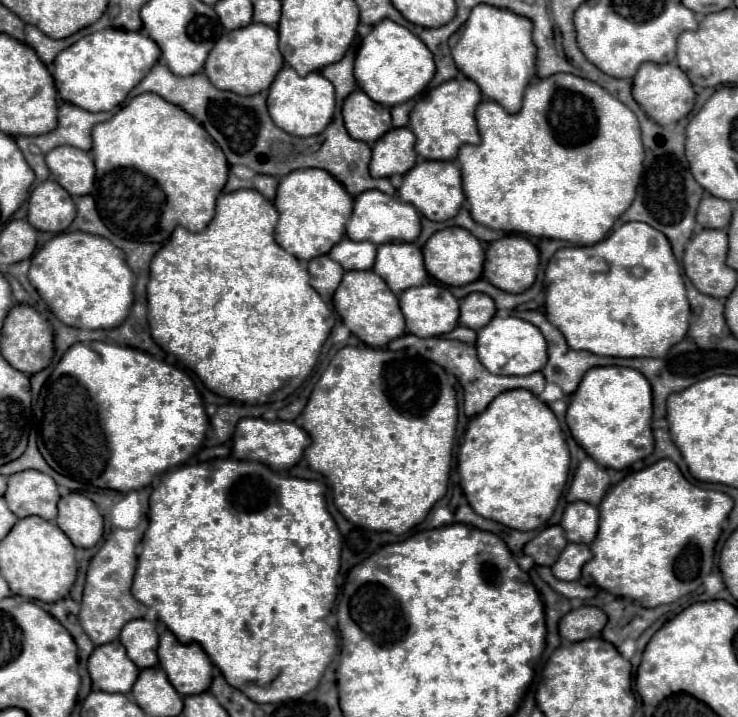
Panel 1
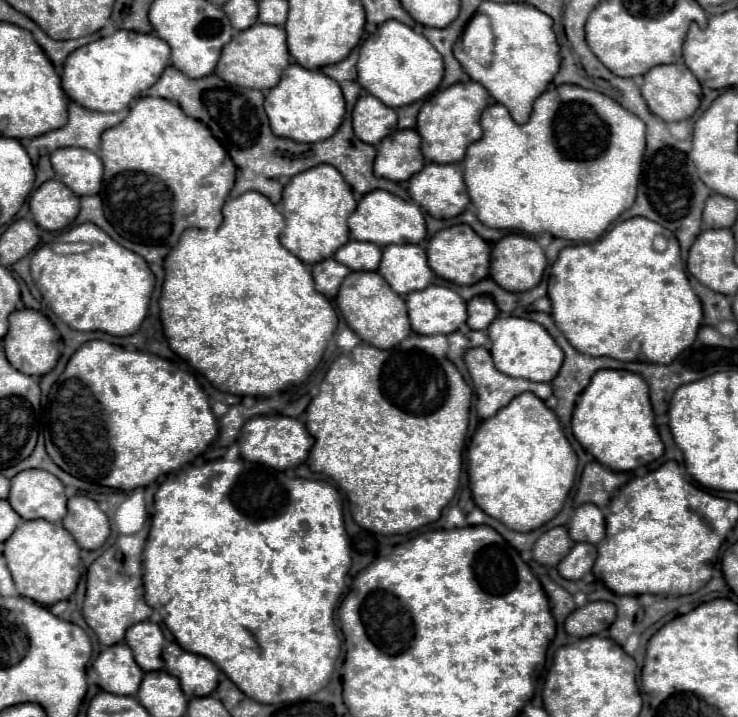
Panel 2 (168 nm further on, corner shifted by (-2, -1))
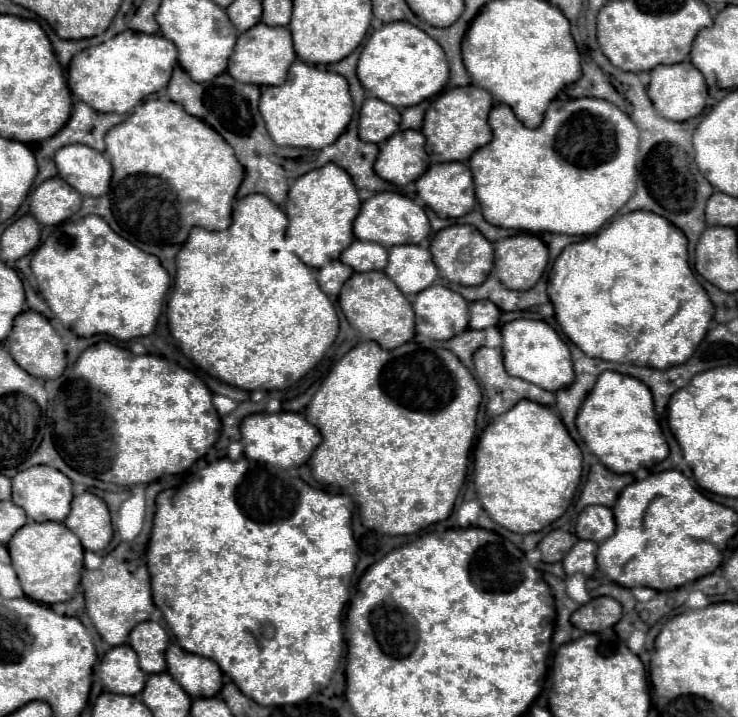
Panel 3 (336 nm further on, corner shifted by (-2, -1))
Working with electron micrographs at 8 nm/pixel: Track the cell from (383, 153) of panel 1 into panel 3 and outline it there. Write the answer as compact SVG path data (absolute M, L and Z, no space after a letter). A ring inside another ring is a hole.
M397 131L381 145L375 161L375 173L395 185L407 185L415 181L429 167L429 157L423 145L425 137L421 131Z

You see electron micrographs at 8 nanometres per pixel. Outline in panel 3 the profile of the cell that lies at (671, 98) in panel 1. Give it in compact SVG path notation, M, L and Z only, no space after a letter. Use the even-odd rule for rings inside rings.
M689 61L677 65L657 65L657 69L651 71L651 83L647 87L647 95L657 113L671 121L687 121L691 117L697 117L705 107L703 91L705 91L705 79L701 71L695 69Z

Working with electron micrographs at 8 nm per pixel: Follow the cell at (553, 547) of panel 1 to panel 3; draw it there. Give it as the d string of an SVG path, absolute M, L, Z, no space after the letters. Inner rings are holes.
M553 529L549 531L541 541L539 541L539 551L543 553L543 561L545 563L557 563L561 561L567 551L573 547L573 535L569 531L563 529Z

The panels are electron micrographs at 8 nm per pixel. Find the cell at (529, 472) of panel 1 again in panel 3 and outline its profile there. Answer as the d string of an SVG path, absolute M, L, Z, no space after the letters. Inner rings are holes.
M521 399L485 427L473 448L473 481L487 515L513 533L541 531L559 519L581 482L583 456L551 407Z

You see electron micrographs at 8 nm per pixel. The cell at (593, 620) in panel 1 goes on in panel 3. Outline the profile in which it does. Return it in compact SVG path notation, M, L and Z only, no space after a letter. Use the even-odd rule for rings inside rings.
M595 597L571 615L571 623L587 633L599 633L607 627L613 627L619 619L621 605L613 597Z

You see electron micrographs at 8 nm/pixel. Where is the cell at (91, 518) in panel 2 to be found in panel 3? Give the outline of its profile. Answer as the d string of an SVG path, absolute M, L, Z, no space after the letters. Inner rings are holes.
M81 493L73 497L71 513L63 521L89 551L101 551L113 537L113 525L107 505L93 493Z

